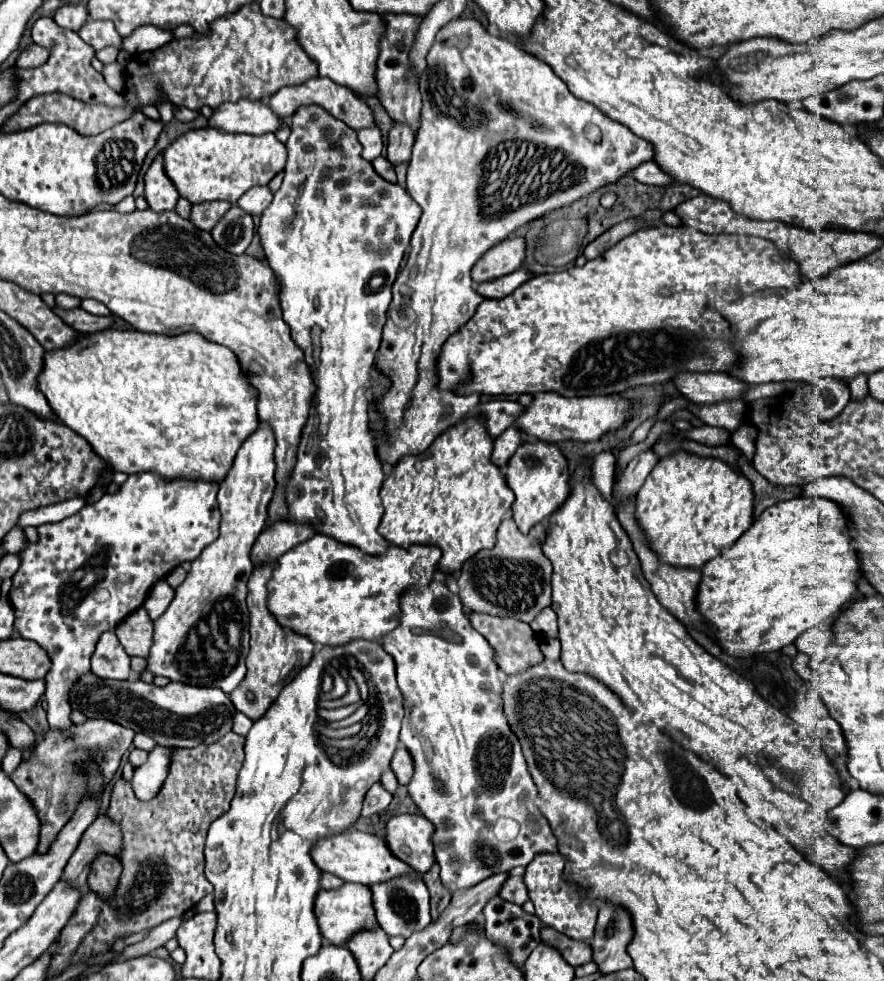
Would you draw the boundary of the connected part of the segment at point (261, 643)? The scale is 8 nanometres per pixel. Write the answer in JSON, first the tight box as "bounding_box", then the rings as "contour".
{"bounding_box":[229,560,315,720],"contour":[[[273,560],[269,564],[265,562],[265,564],[255,566],[251,572],[249,596],[247,596],[247,606],[249,606],[249,614],[251,614],[251,628],[249,628],[251,650],[247,656],[247,674],[245,674],[243,682],[239,684],[239,688],[229,694],[235,708],[239,712],[243,712],[245,716],[249,716],[251,720],[261,718],[267,712],[269,700],[275,700],[279,696],[279,692],[283,690],[283,686],[293,680],[295,672],[309,664],[313,650],[315,650],[313,642],[307,636],[281,628],[277,618],[267,608],[267,598],[269,598],[267,582],[271,580],[275,566],[277,566],[277,562]]]}

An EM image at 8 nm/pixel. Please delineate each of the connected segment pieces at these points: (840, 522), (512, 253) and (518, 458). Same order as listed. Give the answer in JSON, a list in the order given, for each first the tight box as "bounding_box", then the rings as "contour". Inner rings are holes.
[{"bounding_box":[697,496,867,656],"contour":[[[801,496],[767,508],[741,536],[741,540],[723,550],[703,568],[697,608],[703,614],[703,620],[711,624],[711,636],[721,642],[725,652],[757,656],[781,650],[783,646],[793,644],[809,628],[837,618],[843,606],[857,596],[857,582],[861,578],[867,576],[863,572],[855,542],[849,536],[847,510],[833,500]]]},{"bounding_box":[471,238,527,282],"contour":[[[507,238],[477,260],[471,276],[475,282],[487,282],[507,276],[523,266],[525,254],[527,254],[525,238]]]},{"bounding_box":[505,440,571,534],"contour":[[[541,440],[521,444],[519,452],[515,452],[515,456],[511,458],[511,464],[507,464],[505,476],[509,488],[515,492],[513,520],[523,534],[527,534],[531,526],[549,518],[555,510],[559,510],[559,506],[563,506],[563,502],[571,494],[567,458],[555,444],[543,444]]]}]

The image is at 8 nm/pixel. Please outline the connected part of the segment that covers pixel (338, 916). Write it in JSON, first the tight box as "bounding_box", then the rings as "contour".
{"bounding_box":[315,884,377,946],"contour":[[[343,884],[337,890],[319,890],[319,896],[315,900],[315,914],[319,916],[323,938],[335,946],[345,946],[347,940],[351,940],[355,934],[377,928],[373,892],[365,884]]]}

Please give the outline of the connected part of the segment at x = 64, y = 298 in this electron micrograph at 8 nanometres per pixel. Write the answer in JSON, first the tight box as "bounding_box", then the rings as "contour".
{"bounding_box":[55,294,81,310],"contour":[[[67,294],[55,296],[55,302],[57,302],[57,306],[63,308],[63,310],[73,310],[73,308],[79,308],[79,306],[81,306],[81,300],[79,300],[79,298],[67,296]]]}

